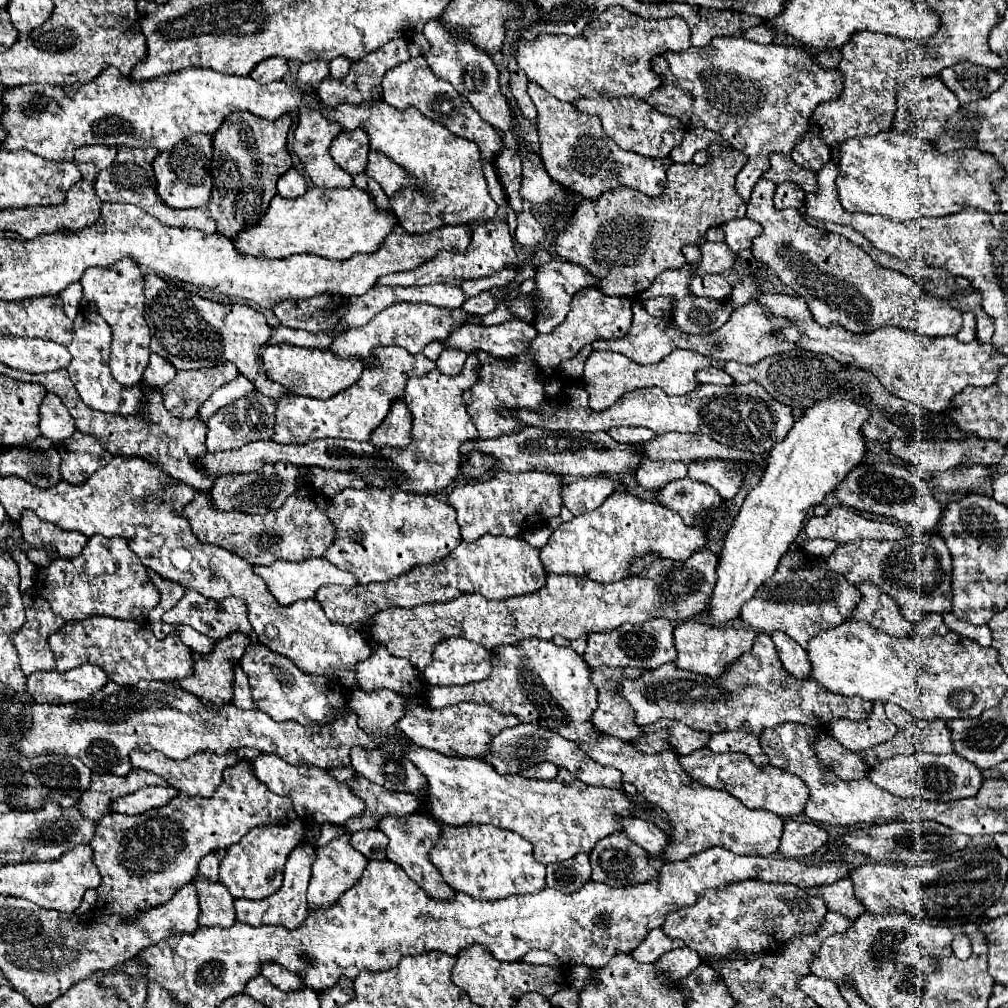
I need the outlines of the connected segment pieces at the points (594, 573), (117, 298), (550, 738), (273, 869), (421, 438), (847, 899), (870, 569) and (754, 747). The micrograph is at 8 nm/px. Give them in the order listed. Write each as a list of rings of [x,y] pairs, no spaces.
[[[614,491],[598,509],[578,515],[574,517],[570,523],[560,523],[552,537],[548,539],[548,543],[540,549],[540,559],[544,563],[546,573],[554,573],[554,575],[576,575],[576,577],[588,577],[596,583],[616,583],[622,581],[626,577],[632,575],[630,571],[630,561],[644,557],[648,553],[654,553],[662,559],[672,559],[672,561],[680,561],[680,559],[688,559],[694,551],[702,549],[706,545],[706,531],[700,531],[698,527],[688,527],[682,523],[682,519],[656,503],[650,501],[642,501],[638,497],[632,497],[630,493],[624,491]]]
[[[122,259],[116,267],[102,269],[90,267],[80,279],[84,287],[82,307],[96,311],[104,321],[112,327],[112,355],[110,355],[110,369],[118,383],[134,385],[140,383],[144,369],[148,367],[150,359],[150,331],[144,319],[144,291],[142,291],[142,273],[136,263],[130,259]]]
[[[520,723],[514,729],[500,731],[490,741],[490,751],[486,753],[486,757],[482,757],[482,761],[490,763],[500,775],[516,775],[524,767],[532,767],[532,765],[538,765],[542,761],[548,761],[548,763],[552,763],[556,767],[562,767],[562,769],[570,771],[572,775],[576,775],[586,785],[598,785],[598,787],[608,787],[608,789],[622,789],[622,773],[618,769],[602,767],[600,763],[590,759],[582,751],[582,747],[578,743],[560,737],[558,733],[554,733],[554,731],[550,731],[550,729],[542,727],[542,725]]]
[[[294,819],[288,825],[254,827],[236,845],[226,849],[226,857],[222,859],[220,867],[220,881],[228,887],[232,897],[244,897],[254,901],[266,899],[280,889],[286,859],[296,845],[304,843],[304,839],[306,839],[306,825],[302,819]]]
[[[468,353],[462,375],[446,377],[440,371],[430,375],[410,379],[406,383],[404,401],[412,413],[412,443],[408,449],[376,449],[368,441],[350,441],[350,439],[316,439],[306,445],[282,445],[276,441],[254,441],[248,447],[222,451],[222,453],[202,453],[196,459],[196,467],[210,477],[224,473],[246,473],[260,471],[266,463],[286,461],[300,467],[322,467],[332,471],[358,471],[370,487],[390,487],[410,493],[436,493],[450,485],[456,479],[460,469],[458,447],[462,441],[478,437],[478,431],[472,423],[472,417],[466,411],[462,393],[478,383],[478,371],[482,363],[474,353]]]
[[[850,877],[838,879],[836,883],[830,885],[820,885],[820,887],[808,887],[806,893],[814,895],[814,897],[822,897],[826,901],[826,907],[830,911],[842,913],[850,919],[856,919],[860,913],[864,913],[866,909],[860,907],[860,903],[854,899],[854,887]]]
[[[938,533],[906,535],[898,541],[872,541],[862,539],[854,543],[842,543],[826,559],[826,567],[832,573],[840,573],[852,585],[866,581],[878,585],[888,597],[896,601],[904,619],[918,625],[928,613],[952,611],[952,557]]]
[[[746,731],[714,733],[708,741],[708,749],[714,753],[744,753],[756,767],[768,765],[768,757],[764,755],[760,741]]]

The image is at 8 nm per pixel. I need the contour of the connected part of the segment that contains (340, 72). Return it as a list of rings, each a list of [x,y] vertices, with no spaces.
[[[332,59],[330,61],[330,75],[334,75],[336,79],[342,79],[344,75],[348,75],[348,69],[350,69],[348,59]]]

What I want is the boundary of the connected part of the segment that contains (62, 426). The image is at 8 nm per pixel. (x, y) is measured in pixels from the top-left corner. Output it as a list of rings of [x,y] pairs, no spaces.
[[[46,393],[40,405],[40,433],[54,441],[68,439],[76,427],[72,415],[66,411],[66,405],[52,393]]]

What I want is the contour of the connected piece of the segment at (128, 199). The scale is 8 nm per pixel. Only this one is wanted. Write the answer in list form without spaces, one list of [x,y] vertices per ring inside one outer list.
[[[128,145],[118,147],[118,155],[114,163],[108,169],[102,169],[98,179],[94,181],[96,195],[108,203],[132,203],[136,207],[142,207],[142,211],[146,211],[148,215],[156,217],[160,223],[166,223],[170,227],[194,227],[206,233],[216,233],[216,221],[204,209],[186,209],[186,211],[170,209],[158,199],[158,195],[154,195],[154,173],[150,163],[154,161],[156,155],[158,155],[156,147],[146,147],[146,149],[128,147]]]

